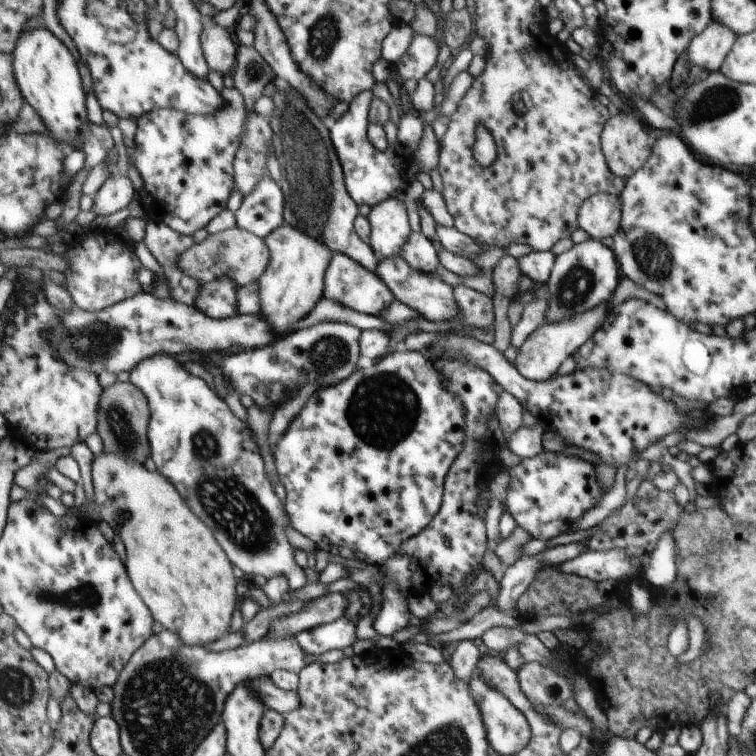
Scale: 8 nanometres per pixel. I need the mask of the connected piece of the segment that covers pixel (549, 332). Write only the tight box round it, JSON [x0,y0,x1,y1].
[512,298,610,381]

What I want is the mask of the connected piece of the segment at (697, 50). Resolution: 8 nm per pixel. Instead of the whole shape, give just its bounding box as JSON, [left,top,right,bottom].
[687,20,736,72]

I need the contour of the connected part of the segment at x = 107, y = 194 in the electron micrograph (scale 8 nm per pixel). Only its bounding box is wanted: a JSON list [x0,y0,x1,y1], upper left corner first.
[92,172,136,217]

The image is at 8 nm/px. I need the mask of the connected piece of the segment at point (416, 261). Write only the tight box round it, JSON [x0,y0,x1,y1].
[400,231,439,275]

